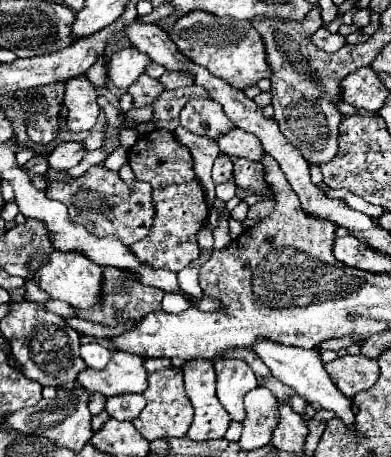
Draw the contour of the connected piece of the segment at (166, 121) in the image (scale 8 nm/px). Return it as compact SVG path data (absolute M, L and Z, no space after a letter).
M189 85L189 87L181 87L181 89L161 93L161 97L153 103L155 127L173 133L179 127L181 109L185 107L185 103L189 99L197 99L197 97L209 97L207 89L201 85Z

